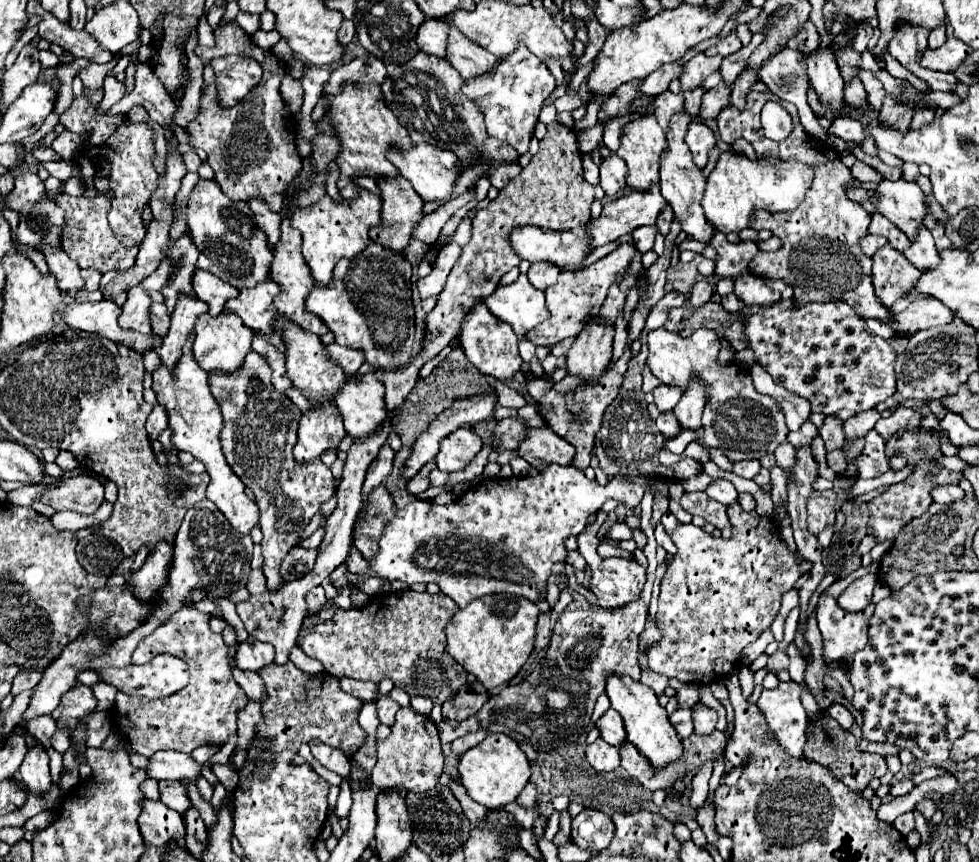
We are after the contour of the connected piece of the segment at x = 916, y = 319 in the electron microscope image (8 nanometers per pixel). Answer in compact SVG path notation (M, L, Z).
M918 294L904 312L894 314L894 320L896 320L894 330L902 332L902 334L914 334L924 328L944 326L944 324L952 322L954 316L956 314L950 308L946 308L944 304L940 304L940 300L936 300L934 296Z

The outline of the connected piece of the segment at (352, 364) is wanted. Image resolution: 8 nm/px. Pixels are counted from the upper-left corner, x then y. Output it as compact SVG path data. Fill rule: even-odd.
M334 342L334 344L328 344L328 346L324 346L324 348L326 348L328 358L330 358L332 362L336 362L336 364L344 370L346 376L356 374L356 370L364 364L364 356L362 356L362 352L358 352L358 350L344 348L344 346L336 344L336 342Z

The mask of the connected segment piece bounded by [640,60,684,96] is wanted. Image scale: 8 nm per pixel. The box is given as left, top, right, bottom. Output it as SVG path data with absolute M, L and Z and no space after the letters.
M678 60L672 62L672 64L664 64L664 66L660 66L656 72L652 72L652 74L644 80L644 84L642 84L640 90L642 90L644 94L650 94L650 96L656 96L656 94L660 94L660 92L666 92L668 86L670 86L670 82L676 80L682 70L684 70L684 64L680 64Z

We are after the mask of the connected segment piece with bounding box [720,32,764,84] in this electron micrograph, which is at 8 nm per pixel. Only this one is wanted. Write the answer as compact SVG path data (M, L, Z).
M756 32L746 48L740 48L736 54L724 58L720 72L722 72L722 80L726 84L732 84L736 80L736 76L740 76L740 72L744 72L744 68L748 68L748 58L754 52L754 48L762 42L762 38L764 38L764 32Z

